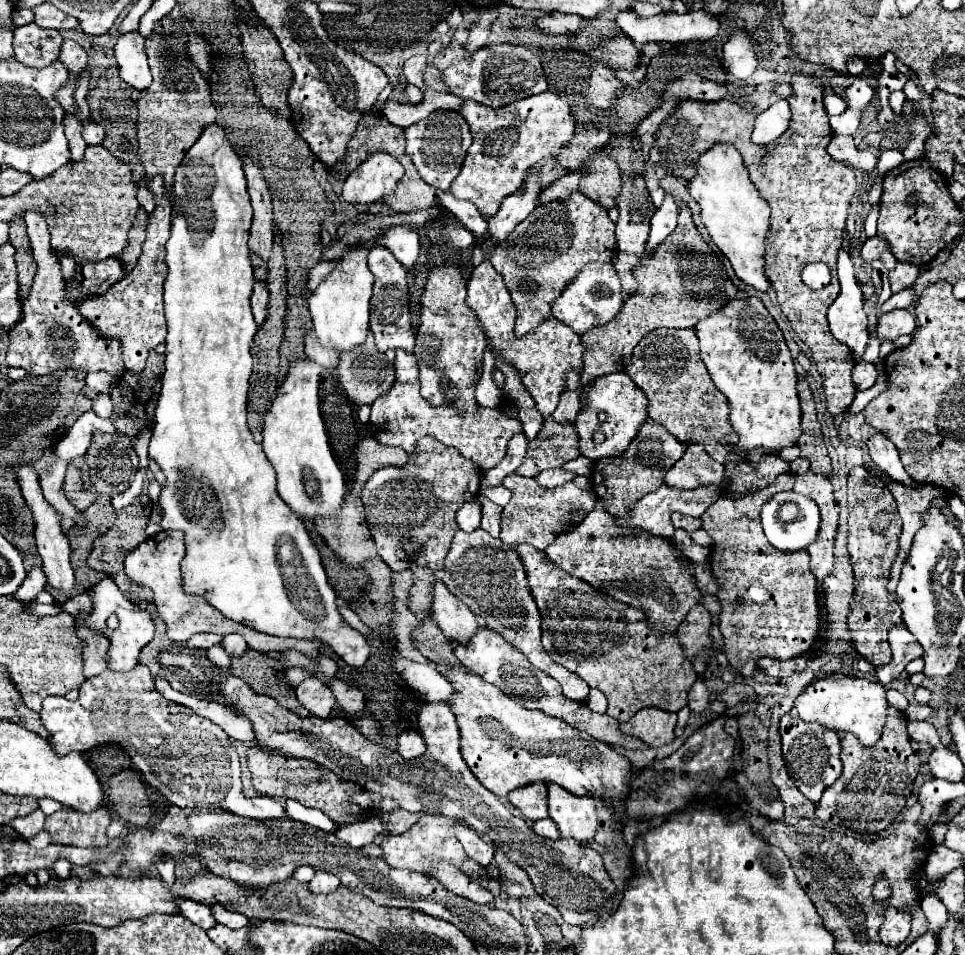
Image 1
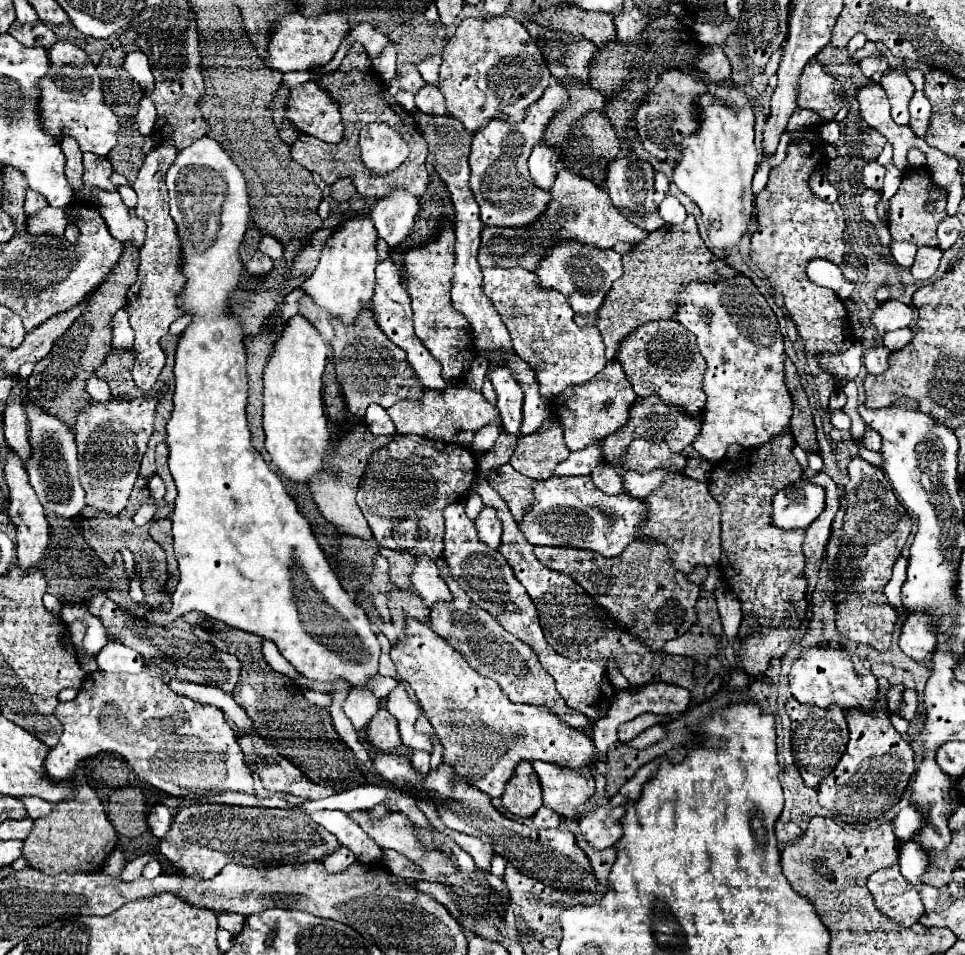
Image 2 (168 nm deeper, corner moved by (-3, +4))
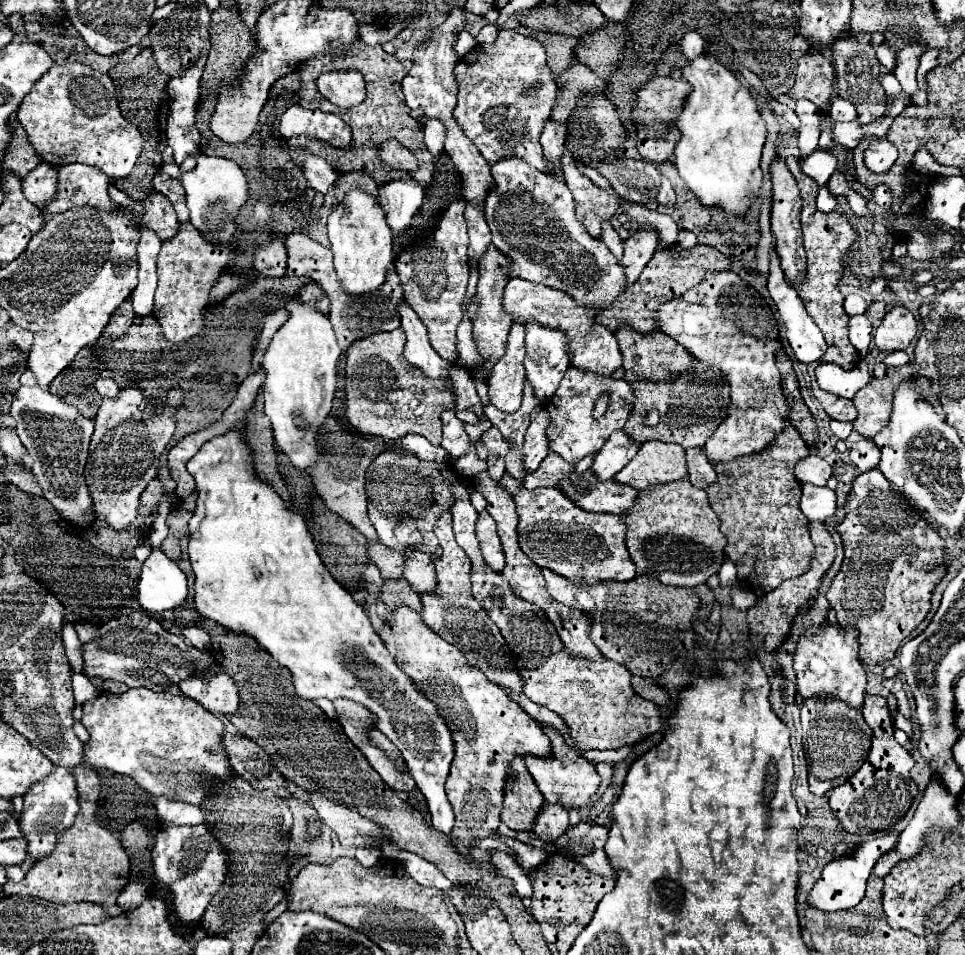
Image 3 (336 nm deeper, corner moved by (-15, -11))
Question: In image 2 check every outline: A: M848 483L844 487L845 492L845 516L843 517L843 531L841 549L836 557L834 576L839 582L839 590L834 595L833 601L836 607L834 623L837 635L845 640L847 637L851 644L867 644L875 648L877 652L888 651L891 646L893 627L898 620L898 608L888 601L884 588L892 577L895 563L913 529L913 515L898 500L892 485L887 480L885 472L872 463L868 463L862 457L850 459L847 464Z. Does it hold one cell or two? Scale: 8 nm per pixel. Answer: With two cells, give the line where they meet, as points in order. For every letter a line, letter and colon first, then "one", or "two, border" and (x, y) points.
A: one

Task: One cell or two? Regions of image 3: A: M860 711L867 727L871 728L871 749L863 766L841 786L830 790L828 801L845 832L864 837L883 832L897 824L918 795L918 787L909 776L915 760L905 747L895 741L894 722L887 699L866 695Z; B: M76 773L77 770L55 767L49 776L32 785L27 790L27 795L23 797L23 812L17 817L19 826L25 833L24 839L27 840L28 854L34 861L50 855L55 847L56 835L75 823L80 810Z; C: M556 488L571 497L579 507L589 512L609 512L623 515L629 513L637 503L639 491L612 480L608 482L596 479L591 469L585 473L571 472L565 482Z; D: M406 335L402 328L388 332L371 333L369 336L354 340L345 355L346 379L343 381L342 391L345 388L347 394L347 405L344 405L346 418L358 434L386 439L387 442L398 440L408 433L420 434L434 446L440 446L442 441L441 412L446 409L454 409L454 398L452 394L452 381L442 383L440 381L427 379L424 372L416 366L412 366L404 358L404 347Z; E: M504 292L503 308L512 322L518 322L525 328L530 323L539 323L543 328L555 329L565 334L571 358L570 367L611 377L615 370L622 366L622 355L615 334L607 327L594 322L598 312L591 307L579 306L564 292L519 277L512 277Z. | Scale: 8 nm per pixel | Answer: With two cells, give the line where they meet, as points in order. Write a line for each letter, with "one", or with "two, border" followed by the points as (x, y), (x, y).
A: one
B: one
C: one
D: one
E: one

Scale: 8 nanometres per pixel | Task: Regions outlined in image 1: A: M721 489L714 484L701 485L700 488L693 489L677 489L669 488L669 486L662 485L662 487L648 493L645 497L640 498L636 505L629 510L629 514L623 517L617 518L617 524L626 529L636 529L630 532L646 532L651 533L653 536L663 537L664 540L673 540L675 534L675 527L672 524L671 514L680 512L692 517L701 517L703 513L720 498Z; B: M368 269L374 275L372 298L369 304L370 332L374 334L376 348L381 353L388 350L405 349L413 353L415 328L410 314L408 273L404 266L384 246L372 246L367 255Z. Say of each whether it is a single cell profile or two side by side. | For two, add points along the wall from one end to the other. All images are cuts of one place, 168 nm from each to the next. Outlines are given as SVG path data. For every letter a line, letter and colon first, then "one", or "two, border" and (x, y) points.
A: one
B: one

